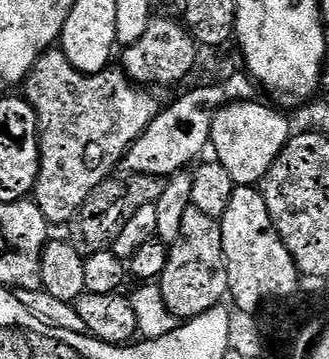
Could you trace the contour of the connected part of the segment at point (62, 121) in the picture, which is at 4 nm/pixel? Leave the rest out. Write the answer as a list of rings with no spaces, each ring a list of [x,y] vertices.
[[[48,49],[37,60],[23,80],[21,91],[27,103],[33,105],[39,121],[39,176],[35,182],[33,201],[47,218],[48,224],[70,224],[81,205],[85,205],[89,193],[93,193],[101,181],[116,174],[131,144],[137,142],[158,117],[161,102],[154,95],[154,90],[143,85],[136,86],[121,69],[98,71],[92,75],[73,69],[69,57],[65,57],[61,49]]]

